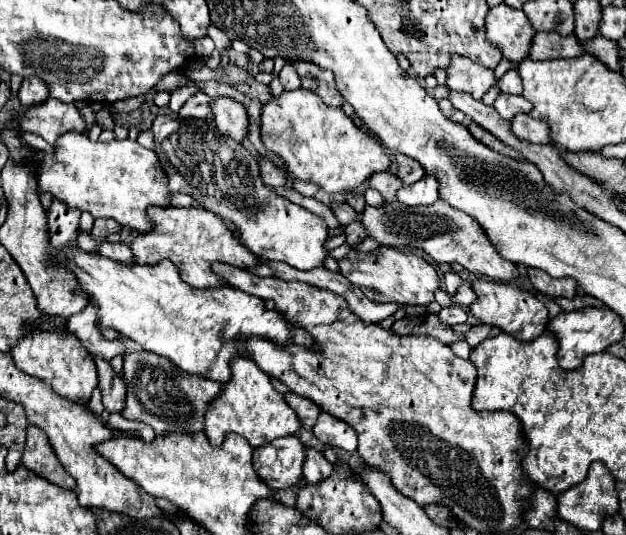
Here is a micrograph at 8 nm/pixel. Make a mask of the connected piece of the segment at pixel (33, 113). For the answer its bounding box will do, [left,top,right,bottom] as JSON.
[17,98,85,146]

